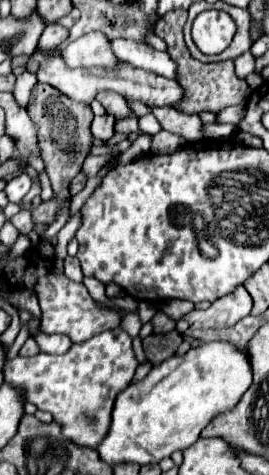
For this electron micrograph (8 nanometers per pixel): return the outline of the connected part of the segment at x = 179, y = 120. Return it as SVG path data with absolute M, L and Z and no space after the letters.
M150 106L150 112L158 118L164 130L182 136L186 142L202 140L202 120L196 114L182 114L176 108L168 106Z

